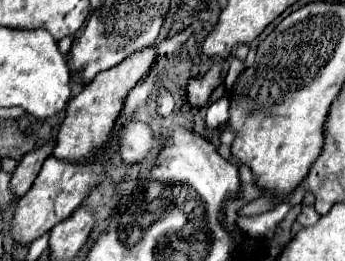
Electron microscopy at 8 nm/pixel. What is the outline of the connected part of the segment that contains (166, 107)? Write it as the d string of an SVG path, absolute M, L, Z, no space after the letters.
M160 89L156 101L158 101L158 113L160 113L160 115L170 115L170 113L172 113L172 109L174 109L174 99L172 99L172 95L170 95L166 89Z

